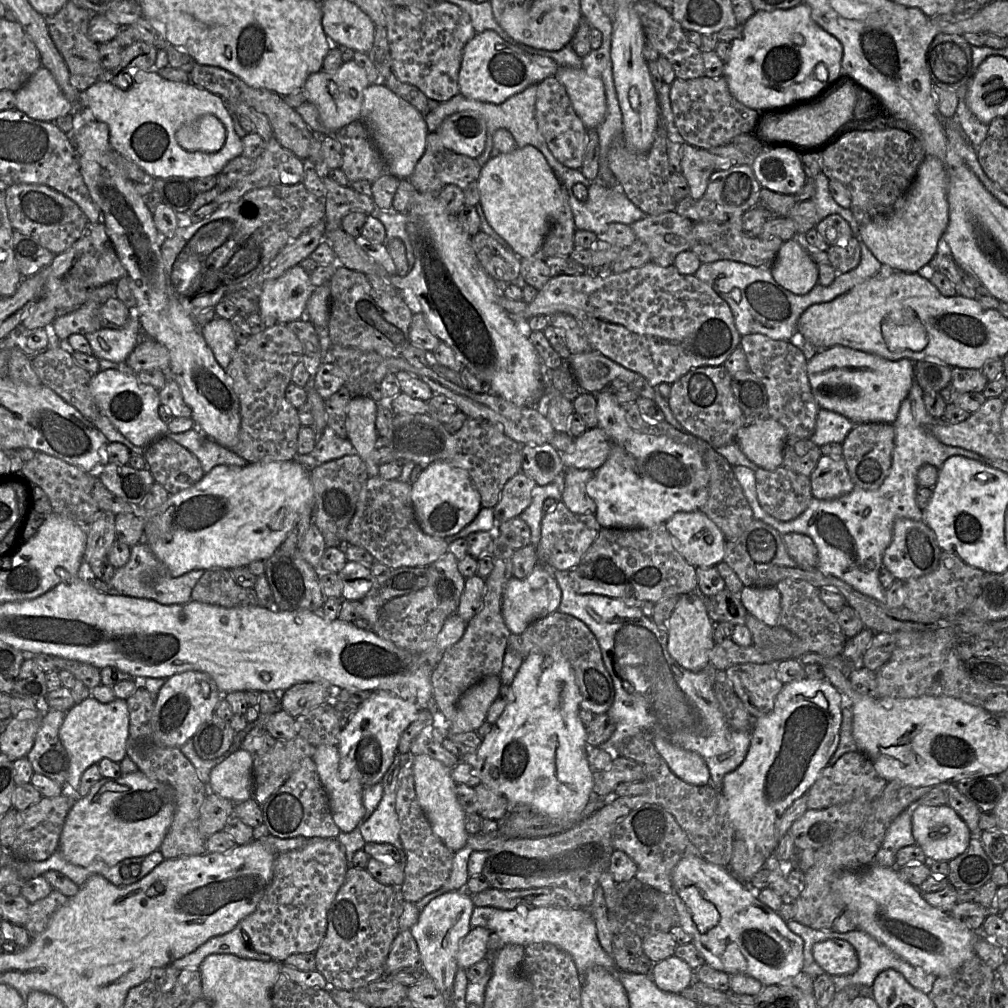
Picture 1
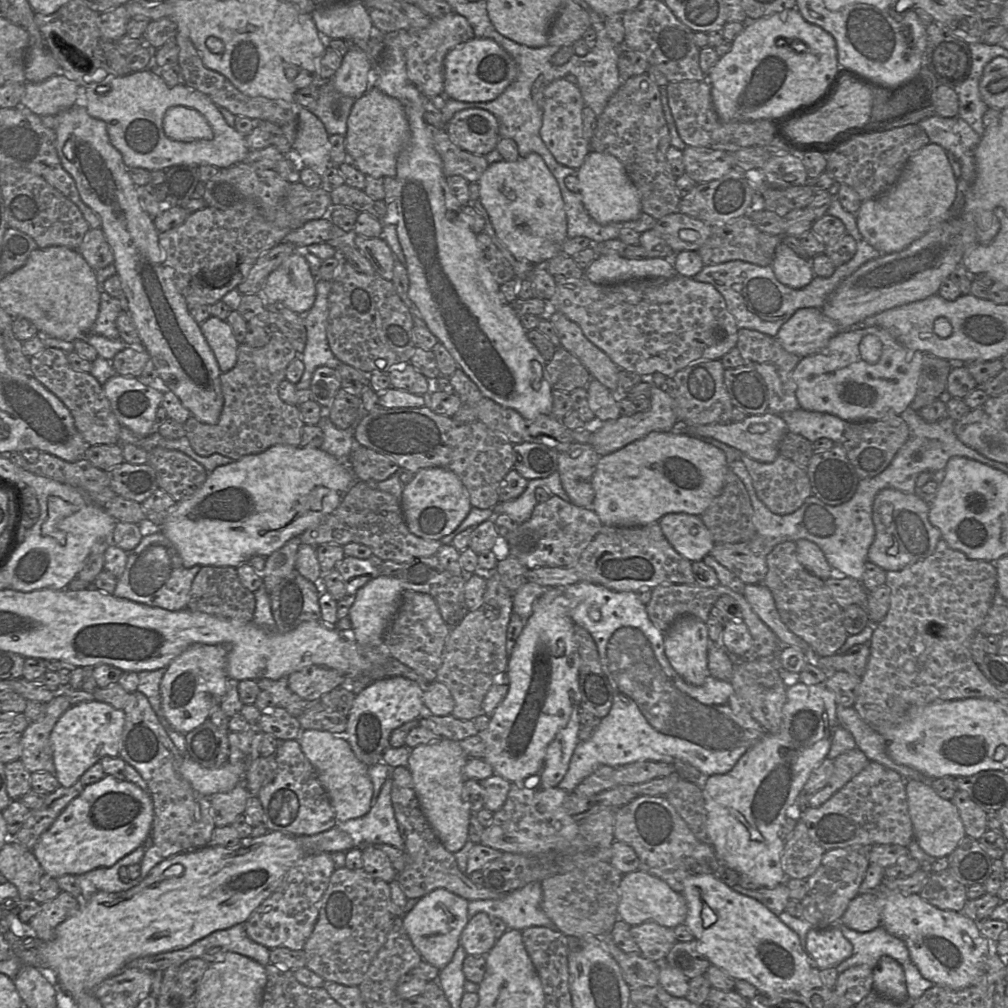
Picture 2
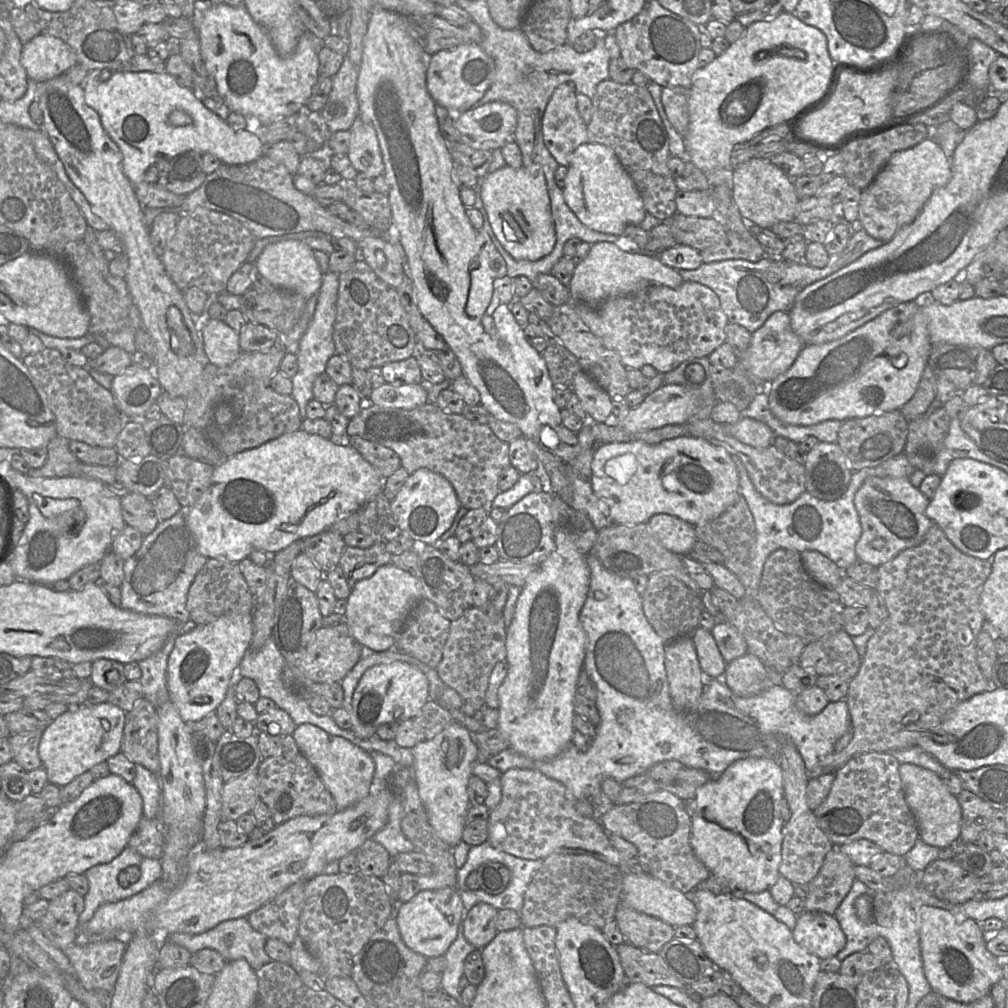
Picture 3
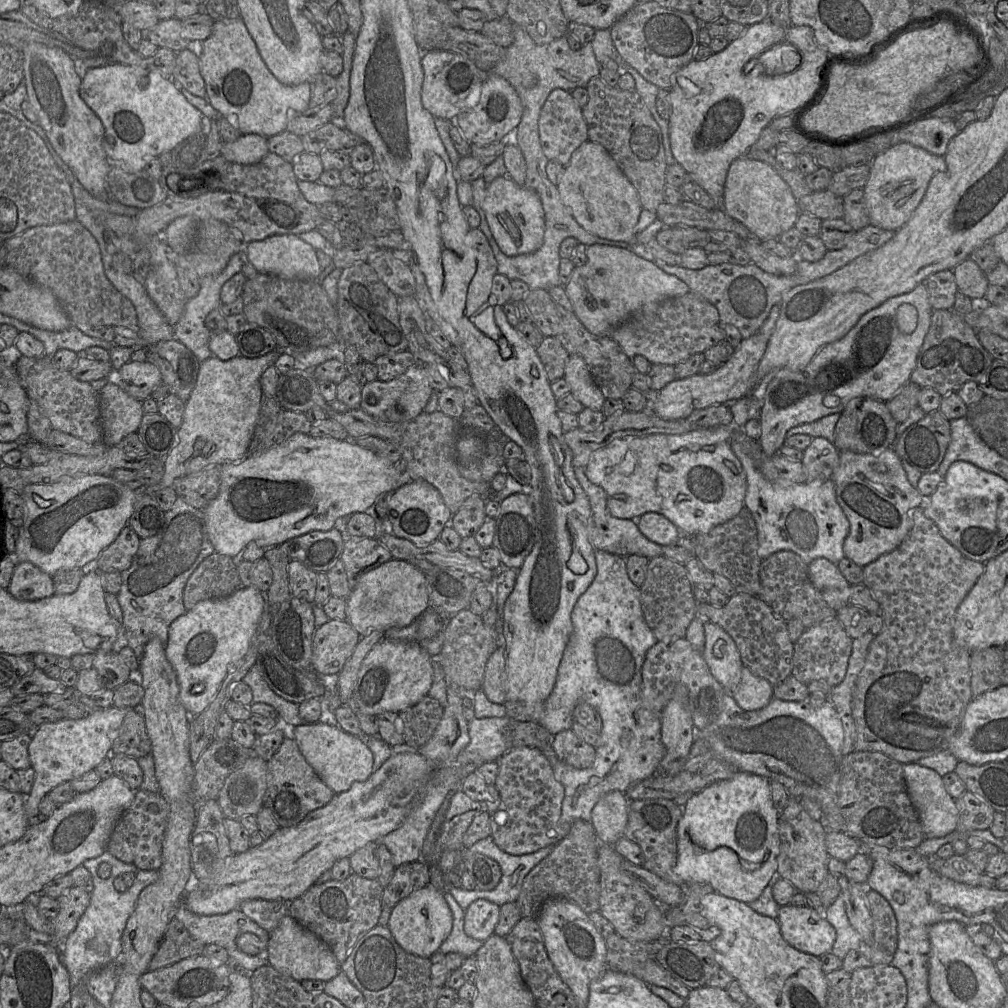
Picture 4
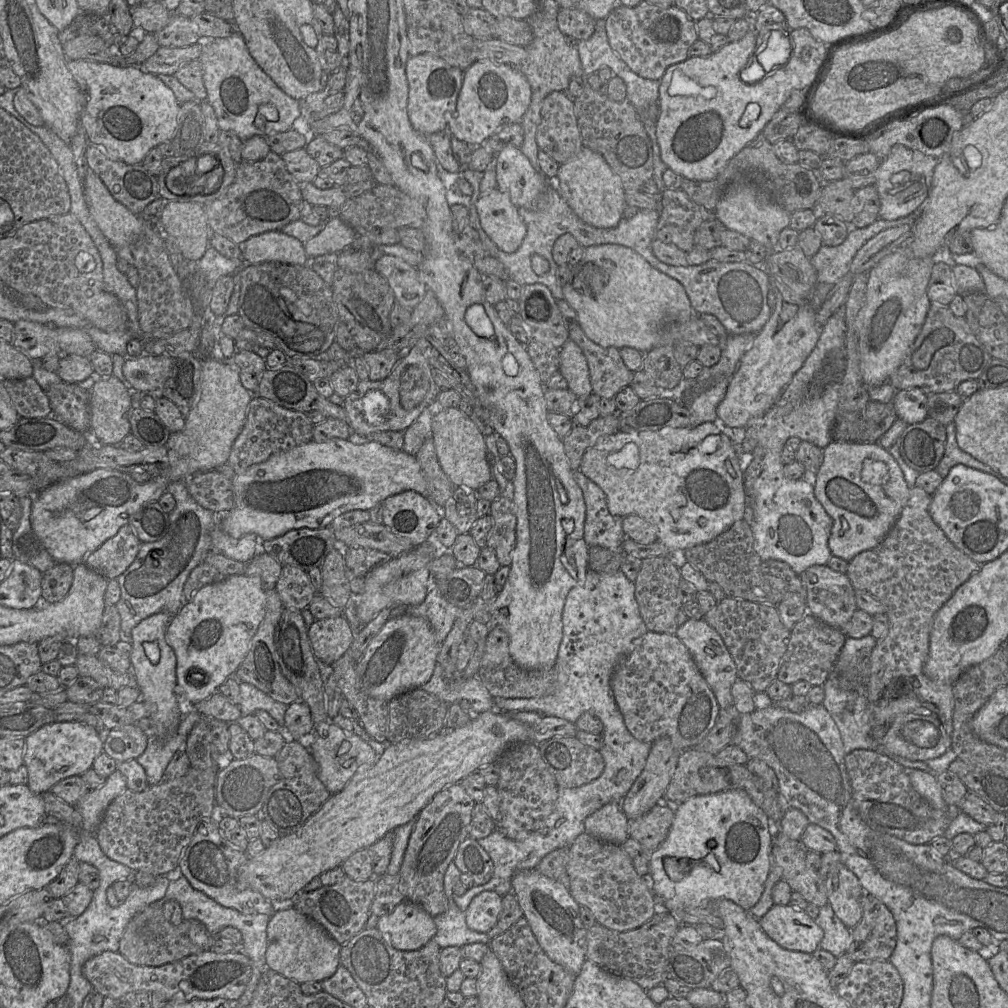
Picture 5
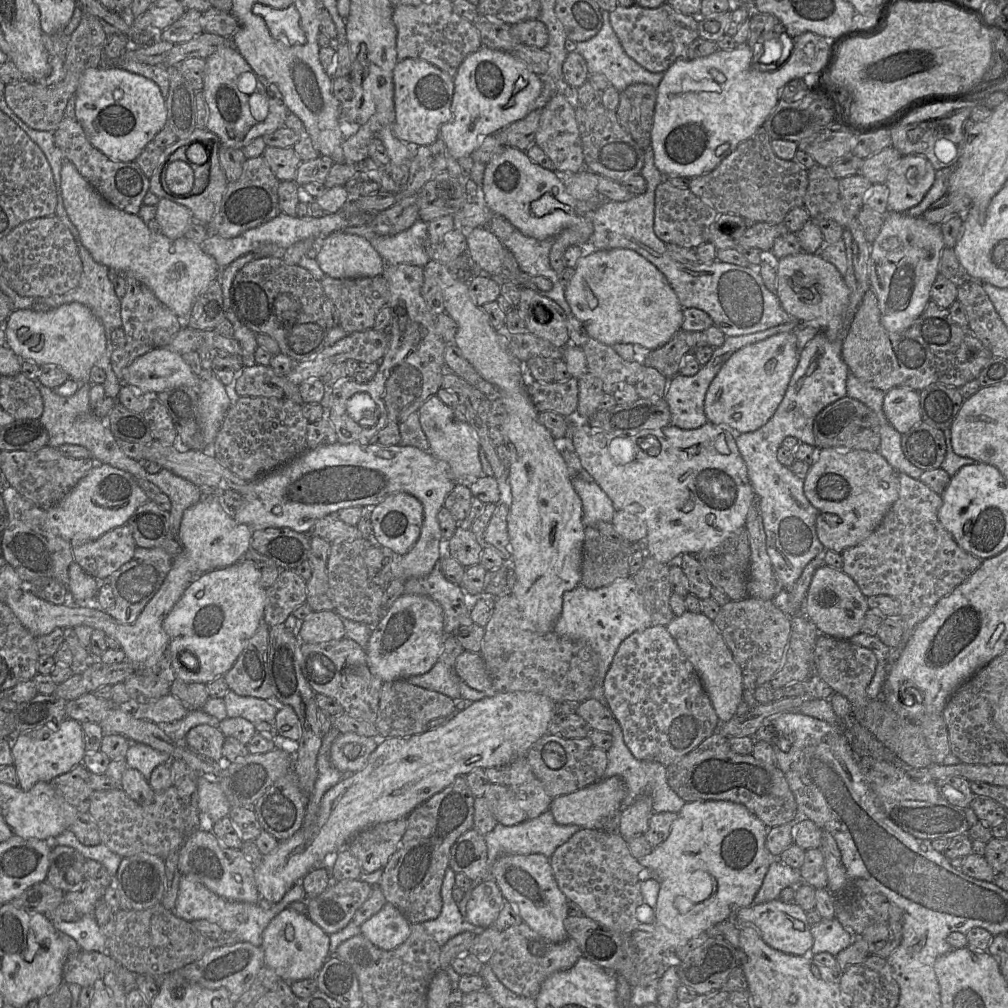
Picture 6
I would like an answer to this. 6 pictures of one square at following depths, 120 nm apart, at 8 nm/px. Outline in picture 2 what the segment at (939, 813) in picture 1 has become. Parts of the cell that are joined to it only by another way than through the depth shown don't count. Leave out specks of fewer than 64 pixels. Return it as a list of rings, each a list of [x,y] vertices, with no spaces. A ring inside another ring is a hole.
[[[907,780],[905,791],[914,840],[928,856],[932,858],[948,857],[966,836],[958,809],[951,800],[941,798],[930,784]]]

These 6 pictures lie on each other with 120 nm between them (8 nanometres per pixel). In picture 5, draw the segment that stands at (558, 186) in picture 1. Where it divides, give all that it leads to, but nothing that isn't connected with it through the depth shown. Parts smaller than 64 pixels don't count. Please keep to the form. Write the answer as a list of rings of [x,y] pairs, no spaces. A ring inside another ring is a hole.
[[[493,189],[476,203],[480,223],[497,247],[505,253],[514,253],[521,246],[527,227],[510,195]]]

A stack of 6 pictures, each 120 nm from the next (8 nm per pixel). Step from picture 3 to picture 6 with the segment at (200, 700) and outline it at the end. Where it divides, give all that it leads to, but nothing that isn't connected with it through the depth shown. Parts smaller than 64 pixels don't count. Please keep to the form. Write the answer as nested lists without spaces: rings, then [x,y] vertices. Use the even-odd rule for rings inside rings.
[[[242,559],[239,562],[206,572],[192,582],[184,591],[171,612],[163,622],[163,629],[169,636],[169,645],[160,662],[160,671],[172,666],[176,678],[186,683],[203,683],[207,685],[219,676],[224,676],[234,665],[238,656],[258,629],[264,618],[266,589],[262,586],[262,572],[254,562]],[[189,651],[198,659],[197,670],[189,669],[180,661],[180,655]]]

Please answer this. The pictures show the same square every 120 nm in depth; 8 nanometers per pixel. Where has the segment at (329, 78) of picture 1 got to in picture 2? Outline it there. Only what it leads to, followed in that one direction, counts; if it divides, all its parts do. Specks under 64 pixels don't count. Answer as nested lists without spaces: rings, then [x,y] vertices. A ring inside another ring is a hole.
[[[357,45],[349,49],[343,57],[341,66],[330,81],[338,92],[356,100],[371,86],[375,86],[375,70],[371,68],[366,52]]]

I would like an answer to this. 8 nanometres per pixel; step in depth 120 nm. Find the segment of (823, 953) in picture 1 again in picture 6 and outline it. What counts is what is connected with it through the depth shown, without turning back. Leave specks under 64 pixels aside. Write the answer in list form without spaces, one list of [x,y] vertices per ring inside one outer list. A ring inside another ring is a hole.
[[[779,898],[757,905],[751,905],[738,909],[729,920],[737,924],[753,925],[762,939],[771,947],[791,955],[810,955],[813,945],[813,937],[810,932],[806,912],[794,902],[783,902]]]

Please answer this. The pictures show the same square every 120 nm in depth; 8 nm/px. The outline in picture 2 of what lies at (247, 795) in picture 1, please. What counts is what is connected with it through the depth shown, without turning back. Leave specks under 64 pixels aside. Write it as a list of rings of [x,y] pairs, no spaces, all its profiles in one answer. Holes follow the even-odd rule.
[[[188,754],[183,755],[180,772],[194,790],[207,797],[230,792],[244,782],[246,773],[243,768],[237,768],[229,762],[217,769],[208,769],[199,765]]]

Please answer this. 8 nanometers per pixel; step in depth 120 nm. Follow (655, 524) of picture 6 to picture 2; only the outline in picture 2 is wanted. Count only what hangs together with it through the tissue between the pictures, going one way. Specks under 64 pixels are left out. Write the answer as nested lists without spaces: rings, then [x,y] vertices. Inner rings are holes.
[[[682,431],[651,432],[645,437],[636,440],[615,452],[600,457],[592,477],[592,485],[595,492],[594,502],[591,507],[583,508],[592,509],[597,514],[603,525],[619,527],[647,526],[652,523],[657,523],[661,517],[668,513],[686,513],[701,516],[721,492],[724,485],[725,476],[729,469],[729,463],[725,453],[721,449],[707,443],[701,438],[688,435]]]

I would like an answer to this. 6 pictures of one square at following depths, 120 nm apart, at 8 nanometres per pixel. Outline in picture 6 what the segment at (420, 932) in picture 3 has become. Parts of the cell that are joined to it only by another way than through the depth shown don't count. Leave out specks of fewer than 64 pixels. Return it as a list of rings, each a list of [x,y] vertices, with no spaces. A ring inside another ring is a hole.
[[[390,903],[360,926],[360,934],[383,950],[393,950],[407,940],[411,923]]]

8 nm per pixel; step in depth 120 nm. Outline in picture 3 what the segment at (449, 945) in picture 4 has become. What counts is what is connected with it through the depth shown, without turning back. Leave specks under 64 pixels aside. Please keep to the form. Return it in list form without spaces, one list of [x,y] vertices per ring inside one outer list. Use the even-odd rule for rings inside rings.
[[[463,913],[462,922],[458,927],[457,937],[452,942],[445,953],[447,966],[442,973],[441,988],[449,996],[461,1003],[461,991],[459,990],[459,981],[464,974],[464,962],[466,957],[476,948],[470,944],[463,934],[463,922],[467,913]]]

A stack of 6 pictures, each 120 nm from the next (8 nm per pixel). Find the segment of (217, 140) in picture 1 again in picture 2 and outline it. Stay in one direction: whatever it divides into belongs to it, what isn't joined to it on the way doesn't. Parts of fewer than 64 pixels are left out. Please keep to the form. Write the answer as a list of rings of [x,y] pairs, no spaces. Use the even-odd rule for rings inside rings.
[[[173,106],[164,116],[165,134],[178,141],[213,138],[213,130],[207,119],[197,110],[187,106]]]

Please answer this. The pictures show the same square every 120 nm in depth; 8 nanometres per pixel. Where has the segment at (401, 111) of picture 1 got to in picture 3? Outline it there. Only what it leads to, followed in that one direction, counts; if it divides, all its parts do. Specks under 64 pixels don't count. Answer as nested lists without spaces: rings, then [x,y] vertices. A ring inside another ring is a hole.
[[[357,117],[349,130],[351,138],[347,156],[353,167],[371,179],[383,175],[384,163],[374,127]]]

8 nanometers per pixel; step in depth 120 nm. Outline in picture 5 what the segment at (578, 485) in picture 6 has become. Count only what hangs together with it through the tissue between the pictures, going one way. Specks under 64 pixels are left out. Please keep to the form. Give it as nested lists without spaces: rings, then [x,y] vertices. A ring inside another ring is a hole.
[[[580,469],[573,471],[573,477],[581,488],[585,501],[584,539],[587,545],[620,551],[626,538],[622,528],[623,517],[609,512],[607,497],[603,490]]]

